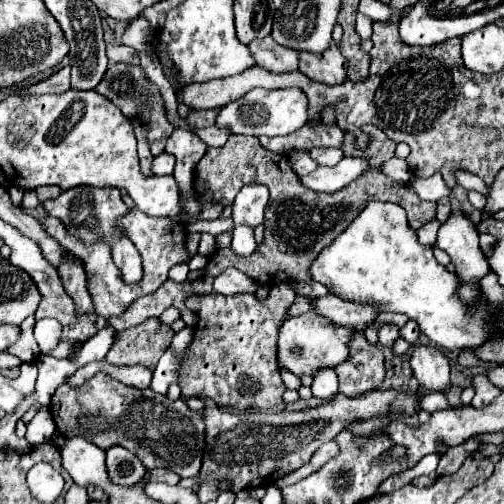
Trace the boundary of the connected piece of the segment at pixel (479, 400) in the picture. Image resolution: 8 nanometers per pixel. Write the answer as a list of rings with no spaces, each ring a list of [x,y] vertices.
[[[474,376],[472,386],[474,386],[474,392],[476,392],[474,398],[472,398],[474,408],[486,408],[490,404],[490,400],[494,400],[498,394],[502,394],[502,390],[496,388],[486,376]]]

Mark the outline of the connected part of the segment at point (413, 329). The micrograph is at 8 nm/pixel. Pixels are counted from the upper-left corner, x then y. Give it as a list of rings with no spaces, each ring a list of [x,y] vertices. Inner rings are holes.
[[[408,320],[408,324],[404,328],[400,328],[400,336],[408,342],[408,344],[416,344],[418,342],[418,336],[420,336],[420,330],[418,330],[418,324],[414,320]]]

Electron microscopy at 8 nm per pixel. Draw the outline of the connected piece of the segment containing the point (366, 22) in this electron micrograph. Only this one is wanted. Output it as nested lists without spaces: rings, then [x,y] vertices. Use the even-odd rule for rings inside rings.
[[[364,14],[356,16],[356,34],[362,40],[370,40],[370,36],[372,36],[372,20],[368,16],[364,16]]]

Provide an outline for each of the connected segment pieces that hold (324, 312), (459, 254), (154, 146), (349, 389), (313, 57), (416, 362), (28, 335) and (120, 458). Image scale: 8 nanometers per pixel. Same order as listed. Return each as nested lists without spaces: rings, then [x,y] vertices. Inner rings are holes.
[[[326,294],[320,298],[312,300],[312,310],[324,318],[328,318],[334,324],[342,324],[342,326],[354,326],[358,330],[364,330],[364,326],[368,326],[376,316],[378,310],[366,304],[356,304],[356,302],[348,302],[342,300],[334,294]]]
[[[462,210],[450,212],[448,220],[438,230],[436,246],[452,258],[460,282],[480,282],[490,272],[484,252],[478,246],[476,226],[464,216]]]
[[[118,62],[118,64],[112,64],[104,76],[104,80],[98,84],[96,92],[100,92],[102,96],[106,96],[108,100],[112,100],[124,116],[128,118],[138,118],[142,120],[148,128],[148,144],[150,144],[150,152],[154,156],[158,156],[162,150],[164,150],[164,144],[168,140],[168,136],[172,134],[174,126],[166,120],[166,110],[164,110],[164,102],[162,102],[162,96],[158,92],[158,86],[152,84],[146,74],[142,72],[140,66],[130,66],[126,62]]]
[[[358,332],[350,342],[350,358],[336,366],[336,374],[340,380],[340,394],[360,396],[374,390],[384,380],[382,350]]]
[[[332,42],[328,52],[300,52],[298,70],[316,82],[334,86],[346,80],[346,58],[340,54],[338,44]]]
[[[414,346],[410,354],[410,366],[422,388],[446,390],[450,386],[450,362],[436,346]]]
[[[34,316],[26,318],[24,324],[20,326],[20,340],[16,340],[16,344],[12,344],[12,346],[6,348],[8,354],[18,356],[22,362],[36,362],[38,356],[40,356],[40,348],[34,342],[32,326],[34,326]]]
[[[112,446],[106,450],[106,472],[116,486],[132,486],[144,476],[144,466],[140,460],[122,446]]]

